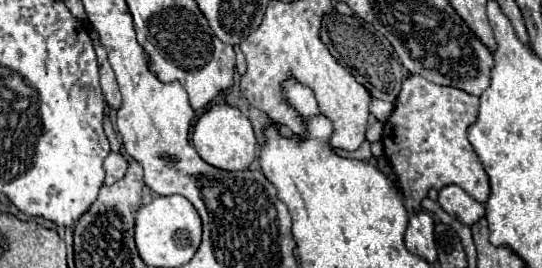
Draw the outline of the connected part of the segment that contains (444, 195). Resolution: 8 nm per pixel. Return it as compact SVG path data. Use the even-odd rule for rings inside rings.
M448 185L438 193L438 203L440 207L456 217L460 223L472 227L484 217L484 205L472 199L468 193L464 193L458 185Z

